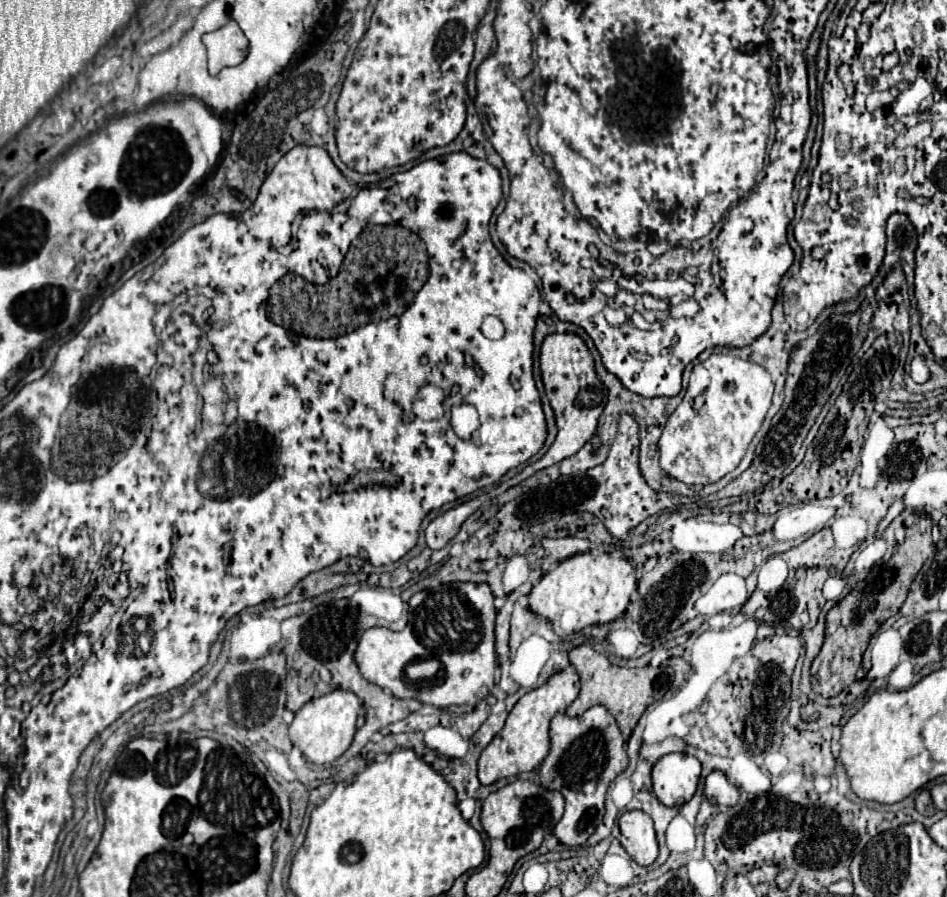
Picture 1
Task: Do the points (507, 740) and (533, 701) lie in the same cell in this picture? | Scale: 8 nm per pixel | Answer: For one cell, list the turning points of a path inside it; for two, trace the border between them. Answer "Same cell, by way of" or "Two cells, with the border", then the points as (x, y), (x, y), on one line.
Same cell, by way of (521, 721)

